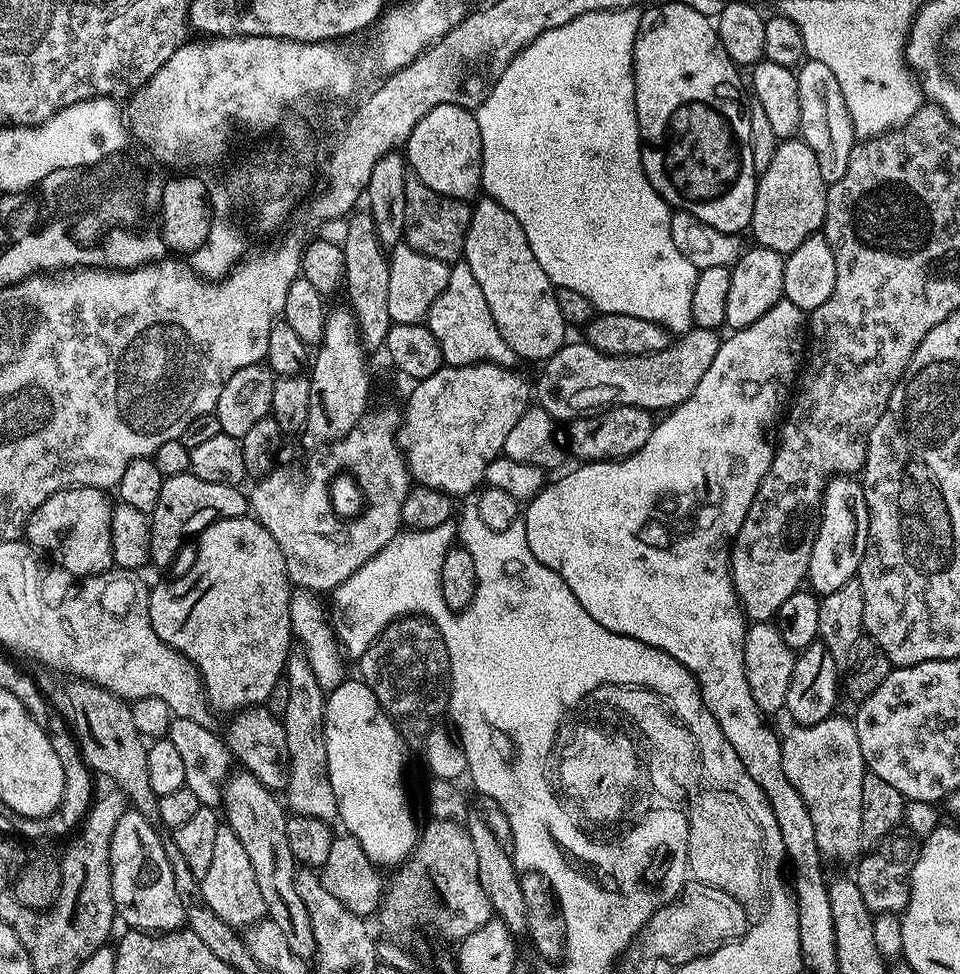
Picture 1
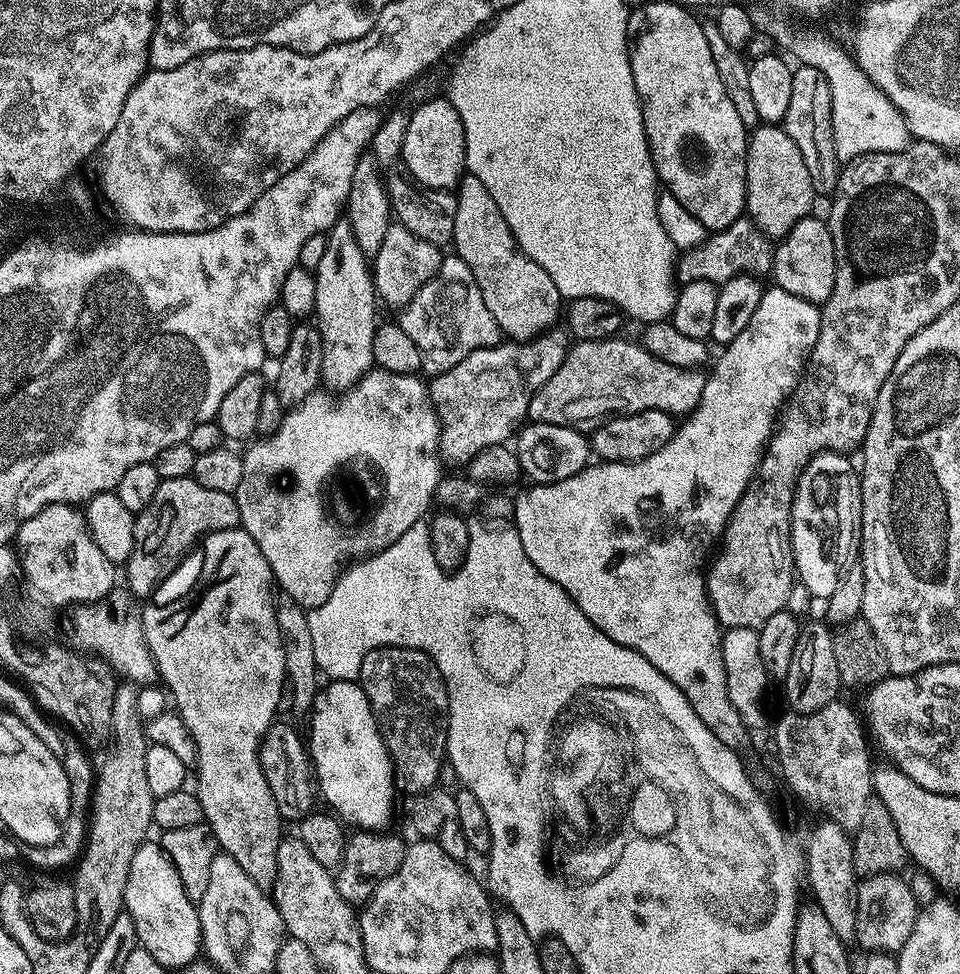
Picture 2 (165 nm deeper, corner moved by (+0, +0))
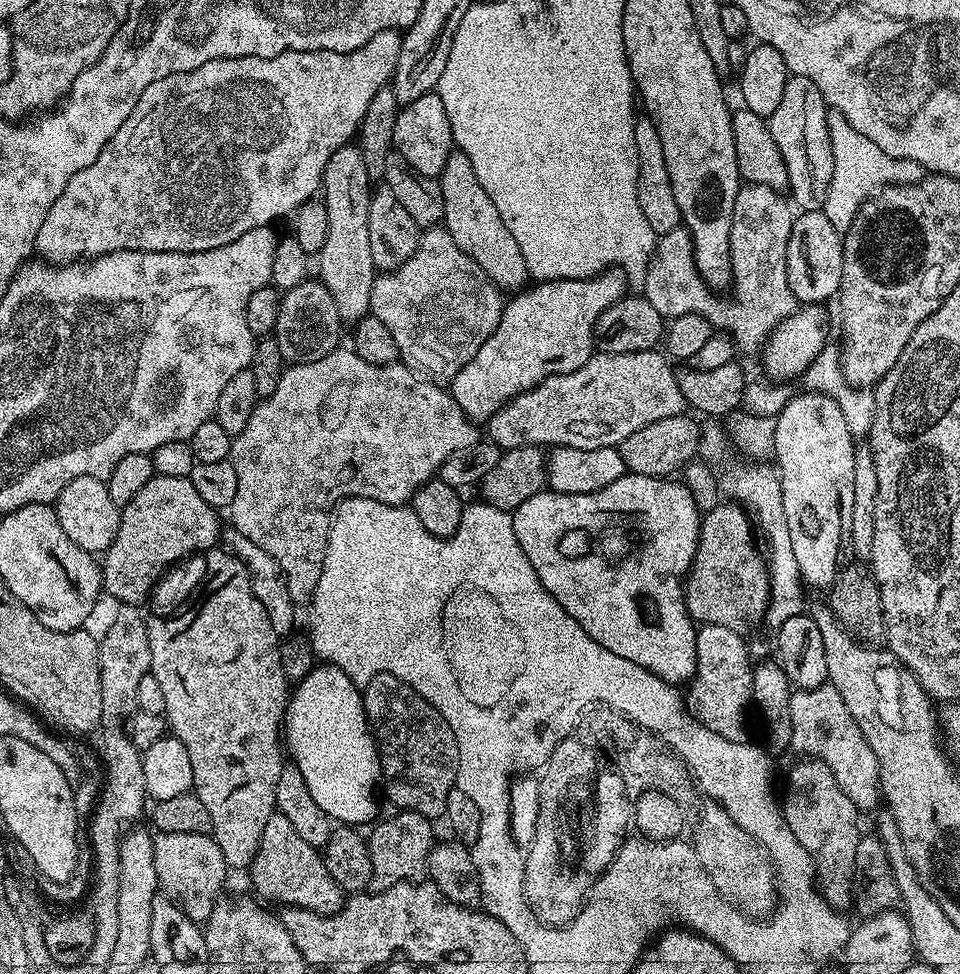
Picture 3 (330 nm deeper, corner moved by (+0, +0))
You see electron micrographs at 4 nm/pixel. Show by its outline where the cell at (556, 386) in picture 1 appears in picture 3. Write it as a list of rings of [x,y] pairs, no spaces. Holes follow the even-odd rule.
[[[660,350],[641,352],[597,351],[578,370],[570,374],[558,374],[546,378],[538,386],[518,394],[509,404],[502,406],[486,421],[486,436],[501,450],[535,444],[537,446],[574,446],[594,450],[614,448],[620,445],[634,430],[650,426],[650,422],[662,422],[662,418],[685,415],[686,405],[678,386],[677,369],[672,369],[669,357]]]

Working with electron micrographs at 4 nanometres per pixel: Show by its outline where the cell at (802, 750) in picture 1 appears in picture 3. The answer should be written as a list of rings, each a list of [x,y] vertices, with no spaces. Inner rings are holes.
[[[833,684],[793,691],[788,713],[792,735],[791,751],[804,752],[800,754],[826,762],[834,778],[838,778],[842,794],[846,794],[846,798],[850,798],[850,802],[854,802],[861,813],[868,814],[876,803],[881,803],[878,758],[874,750],[870,750],[870,742],[866,742],[862,730],[858,730],[858,722],[854,722],[850,710],[846,710],[846,702],[842,702],[842,694],[838,694]]]

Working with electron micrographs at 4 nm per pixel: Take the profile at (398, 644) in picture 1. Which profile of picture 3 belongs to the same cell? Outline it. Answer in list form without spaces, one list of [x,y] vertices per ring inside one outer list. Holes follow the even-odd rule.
[[[383,672],[374,674],[362,689],[364,715],[376,737],[380,752],[382,792],[397,809],[429,818],[444,816],[450,790],[456,787],[460,759],[451,726],[402,678]]]

